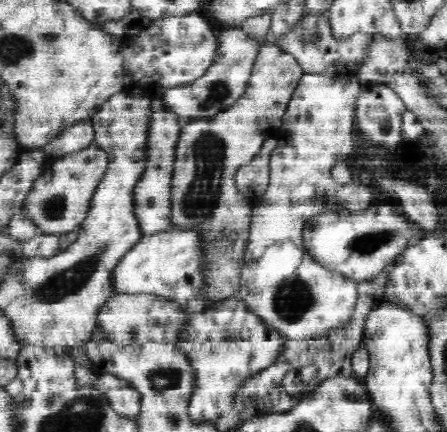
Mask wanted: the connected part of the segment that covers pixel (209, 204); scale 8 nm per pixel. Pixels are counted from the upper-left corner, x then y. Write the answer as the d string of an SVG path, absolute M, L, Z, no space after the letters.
M263 45L259 50L256 61L254 62L254 67L251 72L251 76L249 76L249 80L247 80L247 86L245 86L245 90L243 90L243 94L239 98L235 100L231 106L229 106L228 110L217 114L215 118L210 118L207 120L195 120L193 122L189 122L189 124L185 125L183 130L181 131L178 149L176 150L176 159L175 159L175 170L174 170L174 184L173 184L173 221L174 226L183 226L183 227L191 227L191 226L201 226L202 230L206 231L206 234L210 235L210 238L213 238L214 248L210 250L210 264L209 264L209 277L210 277L210 302L217 302L220 299L227 298L228 295L237 295L239 296L239 288L240 288L240 271L239 267L242 264L243 254L246 250L246 244L248 241L249 231L247 228L247 224L251 222L251 206L246 200L246 197L243 197L237 193L237 189L235 189L235 172L241 168L245 163L248 163L250 160L253 160L257 154L259 154L259 150L263 143L267 138L277 137L281 132L277 132L279 128L281 128L283 122L283 116L285 116L285 112L287 112L287 107L301 77L303 76L304 70L303 67L299 64L299 61L293 57L288 52L281 51L277 46L273 45Z

